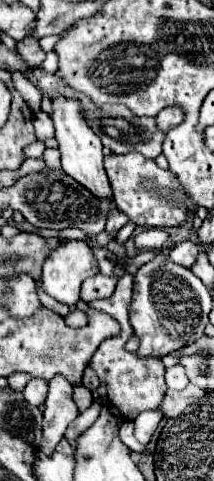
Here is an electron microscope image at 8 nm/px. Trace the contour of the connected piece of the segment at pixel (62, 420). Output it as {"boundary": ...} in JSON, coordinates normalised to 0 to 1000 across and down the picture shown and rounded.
{"boundary":[[[252,784],[234,792],[234,813],[206,842],[206,917],[187,925],[187,938],[234,950],[262,938],[280,913],[299,909],[318,879],[364,867],[364,846],[336,834],[336,800],[299,784]]]}

